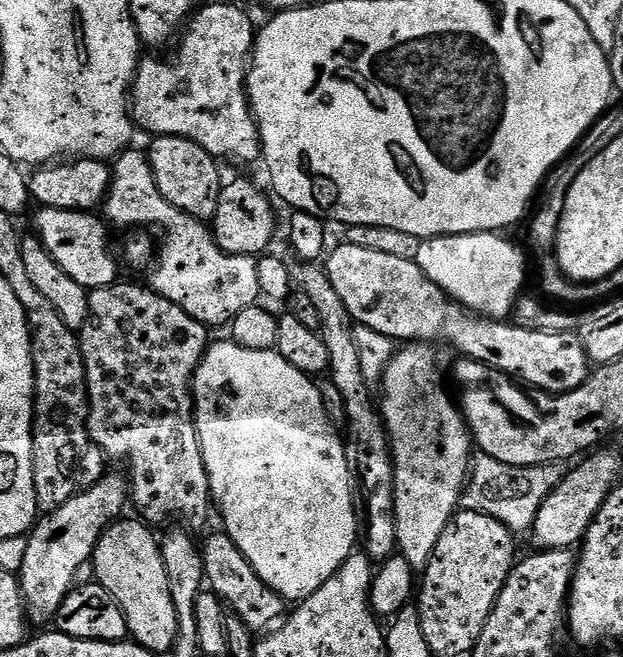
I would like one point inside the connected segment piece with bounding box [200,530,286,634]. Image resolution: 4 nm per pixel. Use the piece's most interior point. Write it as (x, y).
(228, 573)

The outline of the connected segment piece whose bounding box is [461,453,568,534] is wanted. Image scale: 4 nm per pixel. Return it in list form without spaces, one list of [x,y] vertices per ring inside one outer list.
[[[479,453],[473,459],[469,481],[461,496],[461,507],[465,511],[496,516],[513,533],[527,533],[531,531],[544,500],[564,480],[567,473],[567,465],[562,462],[534,467],[512,467],[484,453]]]

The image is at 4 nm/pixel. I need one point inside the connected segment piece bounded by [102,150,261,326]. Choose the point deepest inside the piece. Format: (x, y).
(213, 286)

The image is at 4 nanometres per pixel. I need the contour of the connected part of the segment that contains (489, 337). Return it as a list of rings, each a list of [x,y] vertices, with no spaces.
[[[360,244],[334,248],[327,253],[326,271],[357,325],[397,342],[453,340],[460,347],[461,357],[479,360],[544,394],[573,392],[588,379],[590,361],[576,332],[542,333],[515,327],[504,320],[481,318],[445,294],[416,265],[415,259],[363,248]]]

